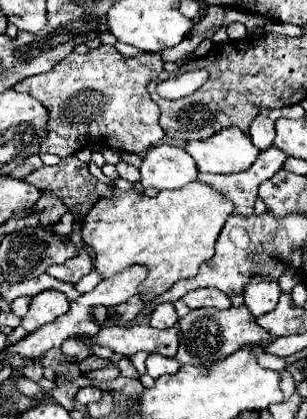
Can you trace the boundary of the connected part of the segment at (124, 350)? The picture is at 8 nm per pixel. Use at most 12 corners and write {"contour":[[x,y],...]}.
{"contour":[[107,308],[92,309],[94,344],[122,356],[176,356],[180,324],[172,328],[107,326]]}

